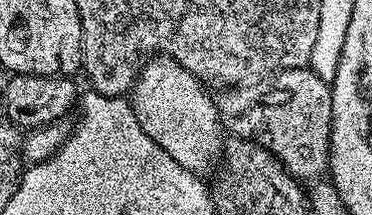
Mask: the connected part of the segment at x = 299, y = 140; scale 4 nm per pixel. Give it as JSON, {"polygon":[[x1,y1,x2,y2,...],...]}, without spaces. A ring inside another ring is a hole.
{"polygon":[[301,66,284,70,280,75,282,86,269,86,263,80,252,86,226,88,217,95,218,112,222,116,222,125,233,137,246,138,264,147,269,154,278,159,286,173,297,180,318,180,330,169,330,133,332,132,332,96,331,83,312,68]]}

